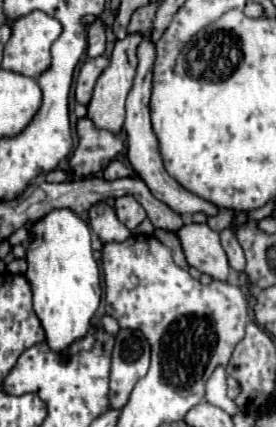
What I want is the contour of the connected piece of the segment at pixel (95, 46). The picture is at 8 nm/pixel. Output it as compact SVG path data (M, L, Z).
M96 19L92 25L90 25L90 33L88 33L88 49L86 49L86 55L90 59L98 57L104 53L104 47L106 47L106 37L104 37L104 25L100 19Z

